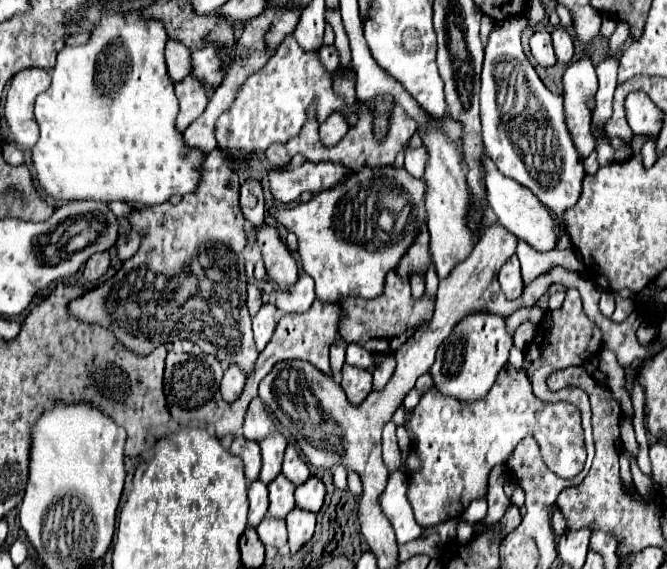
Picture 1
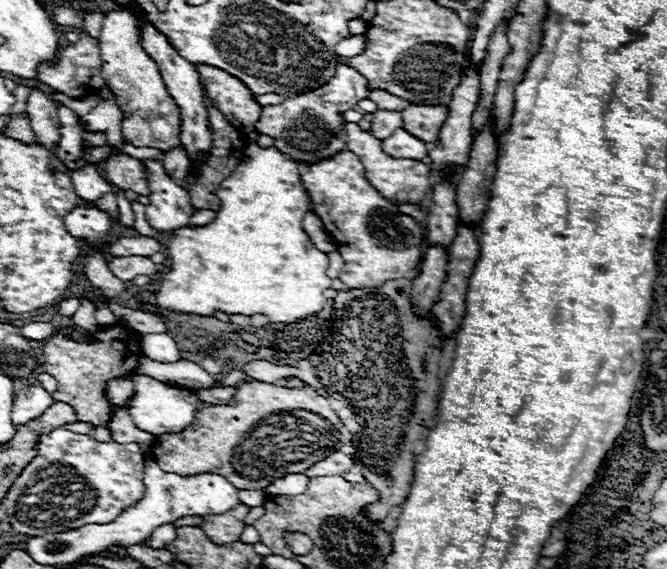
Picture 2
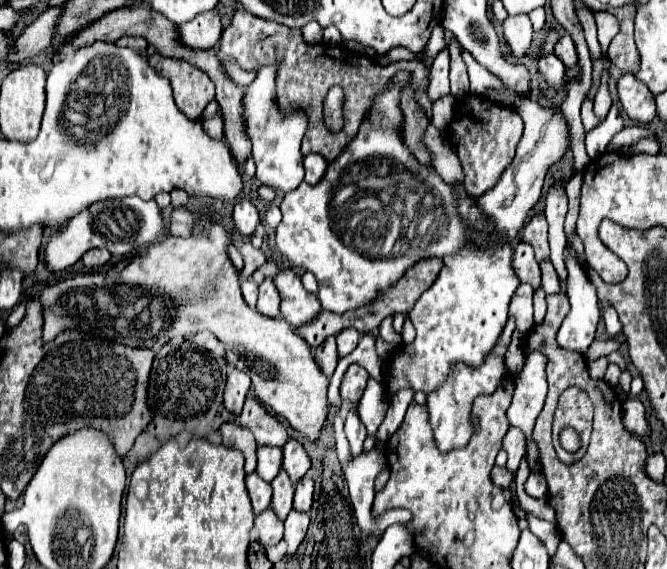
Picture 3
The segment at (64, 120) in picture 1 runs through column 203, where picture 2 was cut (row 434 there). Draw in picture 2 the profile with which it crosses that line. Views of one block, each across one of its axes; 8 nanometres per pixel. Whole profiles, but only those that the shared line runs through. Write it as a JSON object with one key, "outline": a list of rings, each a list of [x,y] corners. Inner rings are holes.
{"outline":[[[132,376],[132,382],[134,382],[134,394],[130,396],[128,414],[134,420],[136,428],[158,436],[158,434],[182,432],[194,422],[196,406],[198,406],[200,400],[192,390],[178,388],[178,386],[168,386],[168,384],[164,384],[160,380],[154,380],[150,376]]]}

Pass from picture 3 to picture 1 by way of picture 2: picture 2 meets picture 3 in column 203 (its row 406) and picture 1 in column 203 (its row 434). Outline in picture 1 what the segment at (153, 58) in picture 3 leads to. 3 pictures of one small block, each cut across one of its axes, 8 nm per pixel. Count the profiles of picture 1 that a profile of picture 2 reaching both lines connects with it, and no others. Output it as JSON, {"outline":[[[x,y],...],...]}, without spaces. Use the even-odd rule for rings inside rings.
{"outline":[[[186,76],[180,84],[176,84],[176,98],[180,104],[180,110],[176,116],[176,130],[184,132],[186,126],[204,112],[208,104],[208,96],[198,86],[198,82],[192,80],[192,76]]]}

